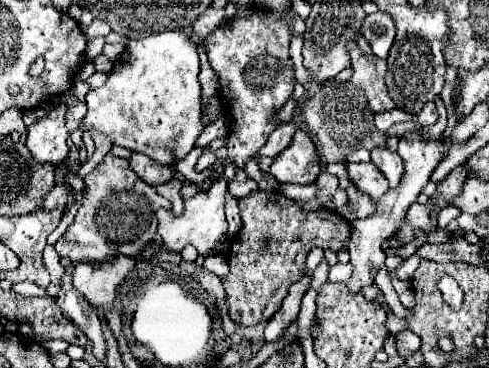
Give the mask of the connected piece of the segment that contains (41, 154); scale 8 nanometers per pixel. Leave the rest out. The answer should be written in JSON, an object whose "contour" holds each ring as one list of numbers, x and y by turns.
{"contour":[[58,104,42,120,38,120,28,128,26,146,38,164,56,166,66,162,70,152,66,140,70,132,64,124,64,112,66,112,66,106]]}

